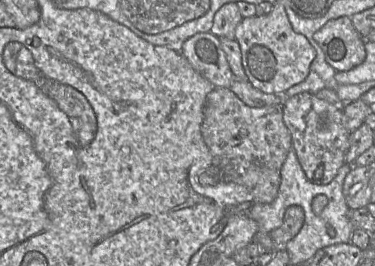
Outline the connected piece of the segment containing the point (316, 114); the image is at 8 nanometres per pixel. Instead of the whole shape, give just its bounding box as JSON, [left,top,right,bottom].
[283,92,351,184]

